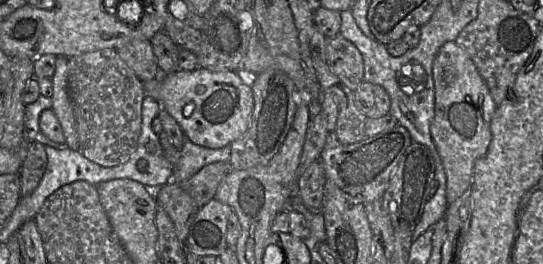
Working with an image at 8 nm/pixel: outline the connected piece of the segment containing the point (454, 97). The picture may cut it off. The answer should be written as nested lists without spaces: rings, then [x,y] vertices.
[[[454,41],[440,48],[432,76],[435,104],[430,130],[445,170],[446,198],[450,204],[471,189],[475,162],[486,155],[492,140],[490,124],[497,105],[471,57]]]

